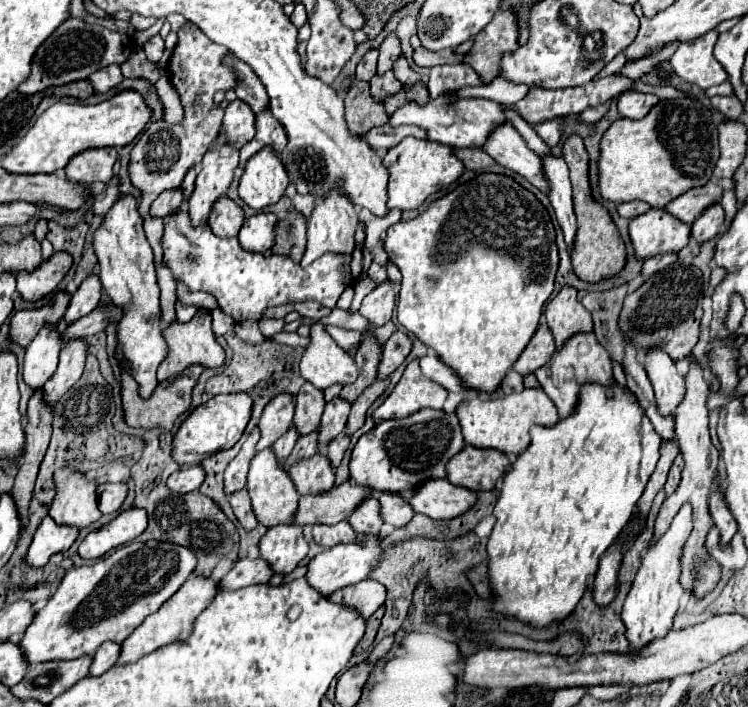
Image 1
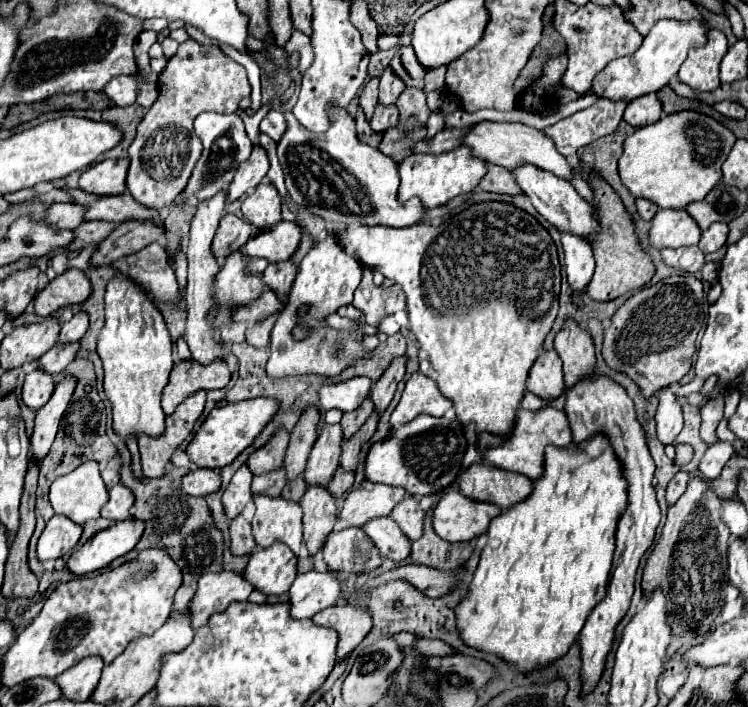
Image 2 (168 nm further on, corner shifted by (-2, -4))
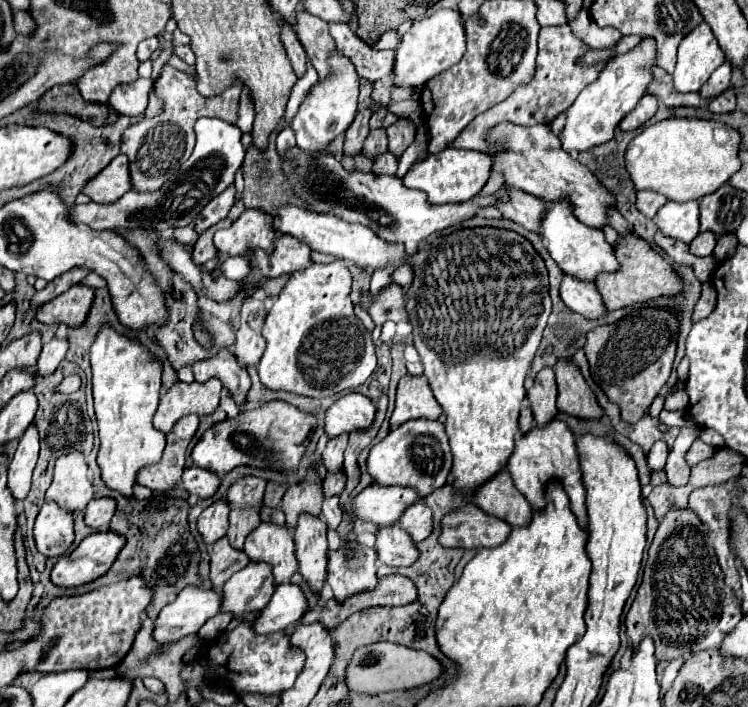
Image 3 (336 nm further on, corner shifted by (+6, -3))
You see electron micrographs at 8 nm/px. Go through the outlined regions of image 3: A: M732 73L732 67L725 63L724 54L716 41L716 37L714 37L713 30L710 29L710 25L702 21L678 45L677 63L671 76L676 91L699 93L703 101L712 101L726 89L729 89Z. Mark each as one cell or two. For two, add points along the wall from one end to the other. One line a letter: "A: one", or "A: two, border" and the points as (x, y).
A: two, border (725, 63), (722, 63), (709, 76), (699, 88), (699, 92)

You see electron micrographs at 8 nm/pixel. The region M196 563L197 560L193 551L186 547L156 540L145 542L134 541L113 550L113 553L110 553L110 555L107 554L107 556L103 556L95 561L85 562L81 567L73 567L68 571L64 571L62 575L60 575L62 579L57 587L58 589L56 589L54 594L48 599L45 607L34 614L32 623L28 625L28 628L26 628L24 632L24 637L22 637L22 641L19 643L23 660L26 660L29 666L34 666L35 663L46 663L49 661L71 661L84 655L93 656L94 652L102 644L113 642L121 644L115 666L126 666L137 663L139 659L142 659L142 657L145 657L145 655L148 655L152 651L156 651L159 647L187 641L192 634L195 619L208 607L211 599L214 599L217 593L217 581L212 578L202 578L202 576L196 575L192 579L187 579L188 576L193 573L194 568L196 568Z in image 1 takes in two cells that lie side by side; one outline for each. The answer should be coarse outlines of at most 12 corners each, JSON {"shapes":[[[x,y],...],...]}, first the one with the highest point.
{"shapes":[[[134,541],[60,575],[19,643],[29,666],[122,644],[196,568]],[[187,579],[121,644],[115,666],[187,641],[217,581]]]}

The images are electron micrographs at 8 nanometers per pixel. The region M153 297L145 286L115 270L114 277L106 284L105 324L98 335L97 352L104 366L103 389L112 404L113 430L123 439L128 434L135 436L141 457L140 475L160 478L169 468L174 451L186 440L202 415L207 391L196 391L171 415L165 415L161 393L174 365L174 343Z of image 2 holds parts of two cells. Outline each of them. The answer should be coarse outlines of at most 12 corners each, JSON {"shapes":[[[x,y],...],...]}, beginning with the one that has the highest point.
{"shapes":[[[108,280],[97,339],[115,433],[163,435],[173,341],[152,292]],[[206,390],[167,415],[163,435],[135,436],[140,475],[160,478],[202,415]]]}

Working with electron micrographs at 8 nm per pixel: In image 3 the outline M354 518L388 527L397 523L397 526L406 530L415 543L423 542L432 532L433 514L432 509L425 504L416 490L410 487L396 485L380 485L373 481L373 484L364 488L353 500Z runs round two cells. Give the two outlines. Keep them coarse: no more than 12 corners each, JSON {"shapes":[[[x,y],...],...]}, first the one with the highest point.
{"shapes":[[[373,481],[353,516],[388,527],[421,500],[413,488]],[[421,500],[404,511],[397,526],[415,543],[431,535],[432,509]]]}

